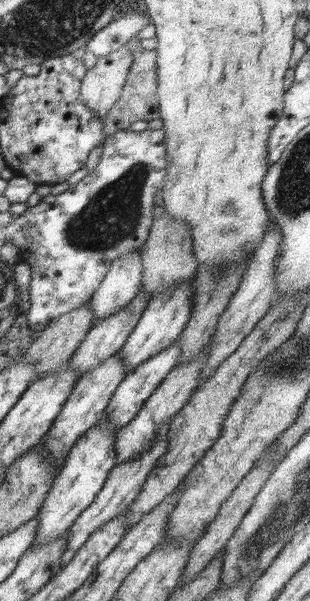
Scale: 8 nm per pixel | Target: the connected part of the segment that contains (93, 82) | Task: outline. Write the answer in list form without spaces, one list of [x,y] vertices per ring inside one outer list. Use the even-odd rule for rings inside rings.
[[[129,46],[104,55],[80,81],[80,99],[94,115],[104,117],[121,97],[123,86],[134,62]]]

